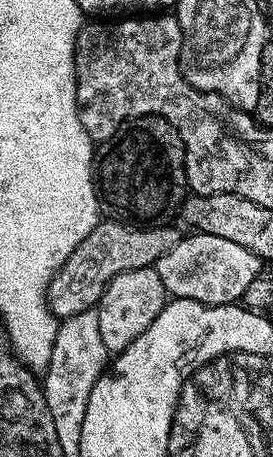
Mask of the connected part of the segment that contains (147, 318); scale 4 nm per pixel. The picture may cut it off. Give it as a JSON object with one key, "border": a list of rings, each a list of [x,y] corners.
{"border":[[[157,267],[124,270],[124,274],[116,274],[116,278],[106,284],[104,294],[96,305],[100,318],[100,339],[103,340],[107,353],[124,352],[137,344],[138,339],[146,334],[148,326],[156,322],[156,314],[164,310],[167,299],[168,293],[164,282],[160,282]]]}

